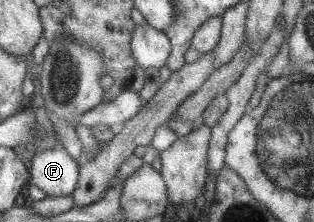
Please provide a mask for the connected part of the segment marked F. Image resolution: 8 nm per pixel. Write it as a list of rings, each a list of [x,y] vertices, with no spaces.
[[[61,145],[37,150],[28,171],[30,184],[47,196],[69,195],[76,189],[79,164]]]

